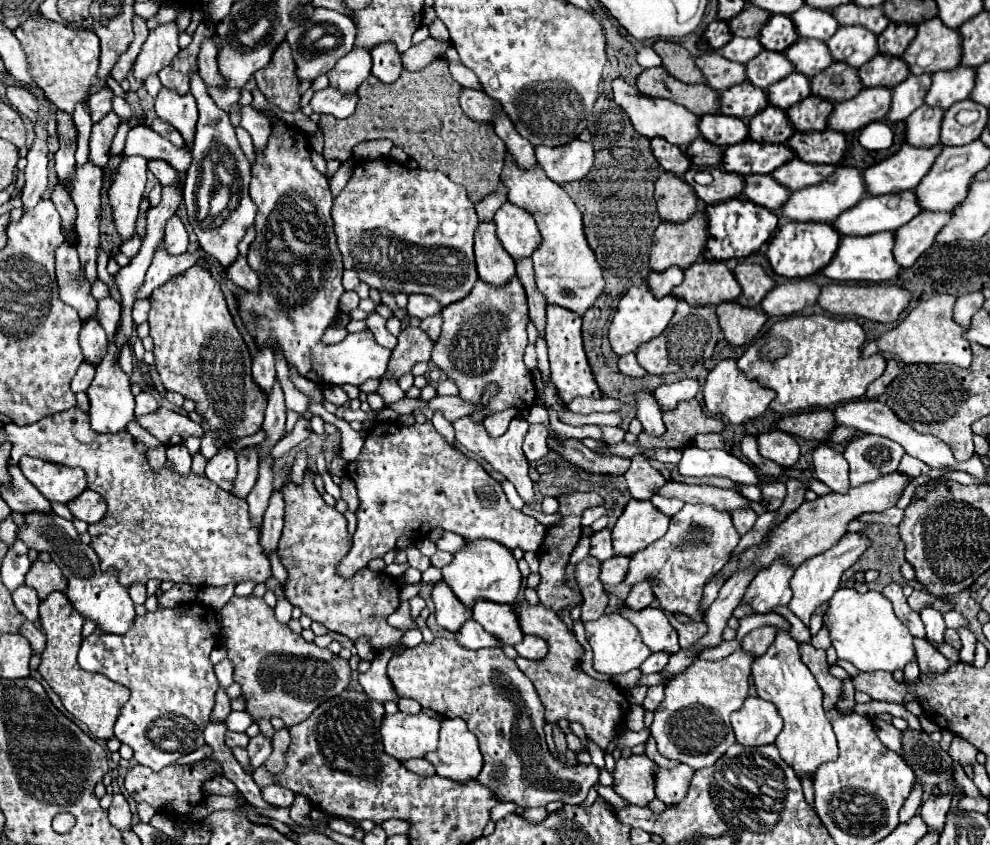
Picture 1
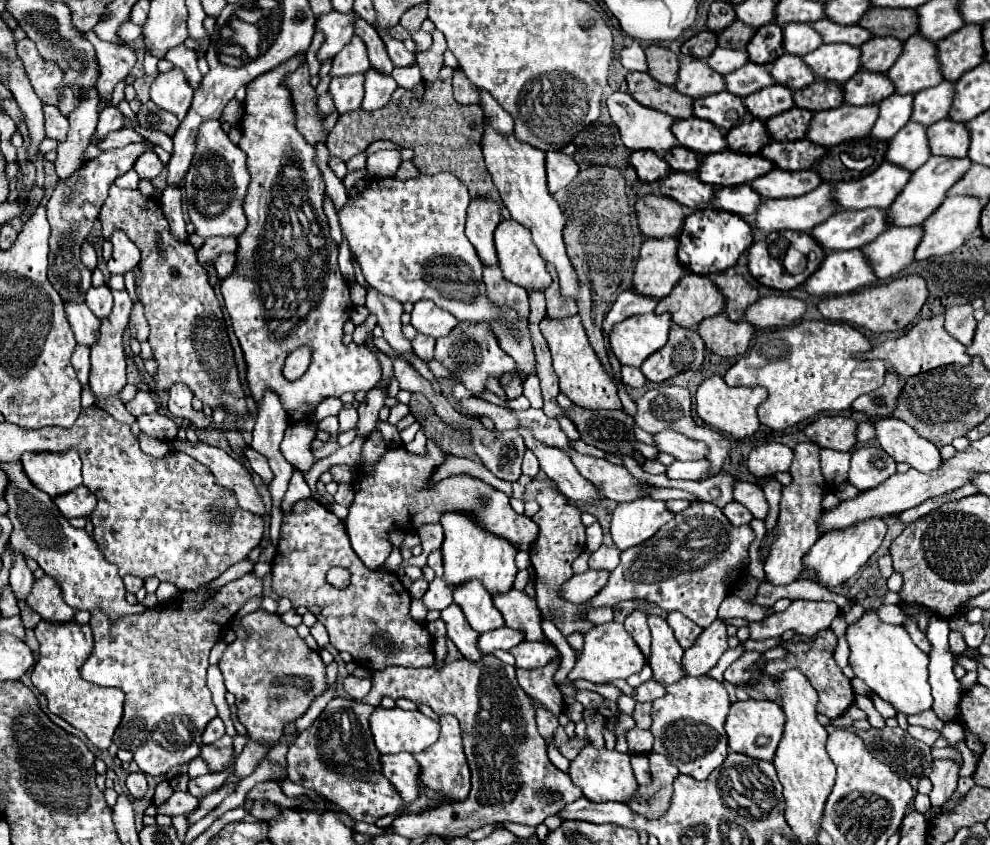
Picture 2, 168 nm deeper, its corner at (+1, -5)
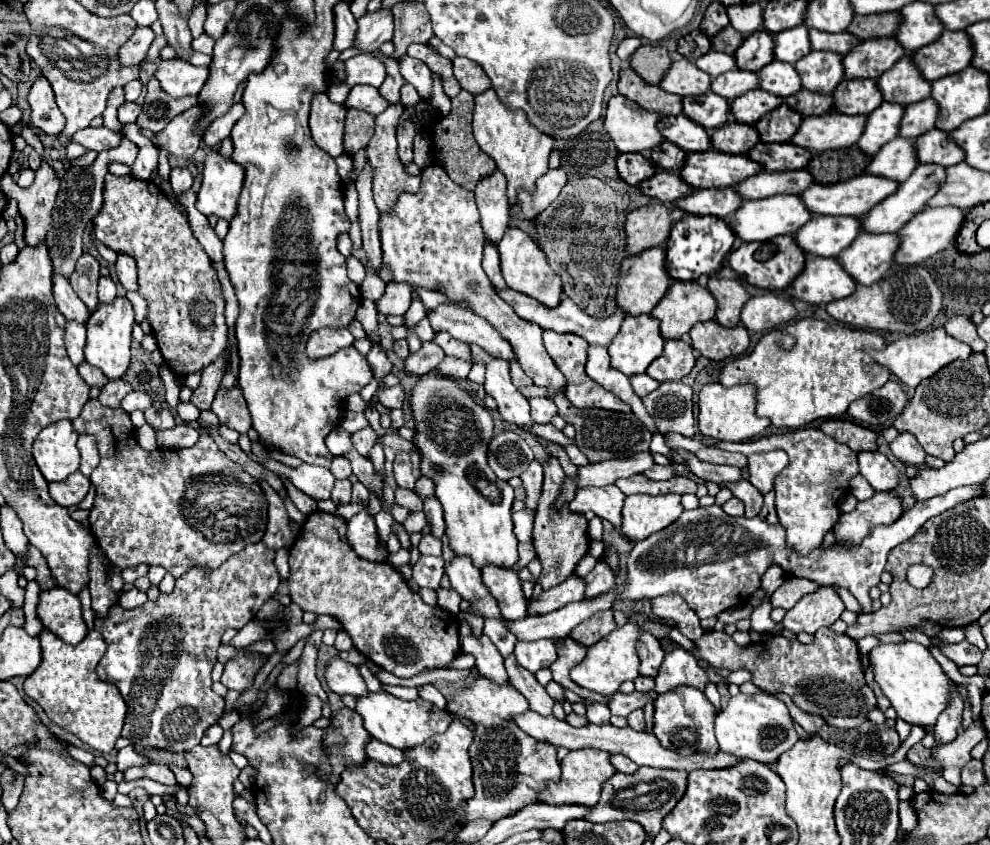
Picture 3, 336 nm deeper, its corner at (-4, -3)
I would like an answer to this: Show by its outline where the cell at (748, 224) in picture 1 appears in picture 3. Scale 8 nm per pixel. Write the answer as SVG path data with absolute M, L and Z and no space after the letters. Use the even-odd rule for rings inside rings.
M686 214L682 220L678 220L672 226L672 232L666 244L668 274L676 280L698 280L702 274L706 276L716 274L734 248L736 234L732 232L734 230L720 218L712 218L712 216L702 218L702 216Z

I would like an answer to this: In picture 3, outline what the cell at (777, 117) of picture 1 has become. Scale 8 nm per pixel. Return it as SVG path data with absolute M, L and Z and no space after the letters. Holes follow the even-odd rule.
M726 122L726 126L712 132L712 146L720 152L748 154L760 142L760 134L752 124Z

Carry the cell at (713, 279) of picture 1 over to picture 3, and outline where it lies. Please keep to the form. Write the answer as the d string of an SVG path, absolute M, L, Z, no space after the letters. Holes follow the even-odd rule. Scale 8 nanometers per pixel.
M690 280L674 282L662 302L652 310L652 316L660 320L664 338L684 338L694 324L714 320L716 308L716 298L696 280Z

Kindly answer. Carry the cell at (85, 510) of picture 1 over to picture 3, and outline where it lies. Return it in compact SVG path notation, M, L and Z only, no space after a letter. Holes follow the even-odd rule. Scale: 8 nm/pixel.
M82 472L72 474L72 478L68 478L68 482L50 484L50 496L64 508L80 504L86 498L88 490L90 490L90 480Z

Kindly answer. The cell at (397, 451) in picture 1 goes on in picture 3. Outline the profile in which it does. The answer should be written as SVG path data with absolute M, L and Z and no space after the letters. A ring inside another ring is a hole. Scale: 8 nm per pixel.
M368 508L360 510L348 520L348 542L360 558L370 562L386 562L388 546L380 540L374 516L368 512Z

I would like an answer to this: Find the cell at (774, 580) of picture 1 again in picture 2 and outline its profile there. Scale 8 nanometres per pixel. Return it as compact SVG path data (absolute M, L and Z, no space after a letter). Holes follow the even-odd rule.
M799 442L793 448L793 464L789 468L791 484L781 490L781 512L777 520L777 538L765 560L765 576L771 584L789 584L803 570L803 556L809 552L811 544L819 538L819 512L823 512L821 500L831 486L825 482L819 464L821 448L815 442Z

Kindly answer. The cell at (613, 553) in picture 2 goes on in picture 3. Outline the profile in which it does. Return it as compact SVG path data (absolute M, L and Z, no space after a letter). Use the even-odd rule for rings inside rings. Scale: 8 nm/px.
M600 558L594 566L594 570L586 576L586 598L592 598L604 590L610 590L612 586L616 586L616 578L614 578L614 570Z

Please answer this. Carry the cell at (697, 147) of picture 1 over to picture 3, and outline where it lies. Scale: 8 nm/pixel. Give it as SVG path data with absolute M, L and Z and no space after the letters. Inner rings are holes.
M662 142L660 146L656 146L656 150L652 150L652 162L658 166L658 168L664 168L668 172L676 172L684 166L684 160L686 160L686 152L676 146L674 142Z

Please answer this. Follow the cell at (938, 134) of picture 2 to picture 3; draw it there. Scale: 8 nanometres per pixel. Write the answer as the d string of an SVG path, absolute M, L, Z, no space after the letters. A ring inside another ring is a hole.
M932 128L928 134L916 138L916 150L924 164L936 162L942 166L954 166L966 158L964 150L952 140L952 136L940 128Z

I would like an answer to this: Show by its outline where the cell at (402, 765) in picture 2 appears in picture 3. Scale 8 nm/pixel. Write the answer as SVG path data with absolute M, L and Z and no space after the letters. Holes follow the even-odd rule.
M368 742L368 748L366 748L366 754L368 758L376 760L376 762L382 762L386 766L396 766L404 760L404 752L398 750L398 748L392 748L388 744L382 744L382 742Z

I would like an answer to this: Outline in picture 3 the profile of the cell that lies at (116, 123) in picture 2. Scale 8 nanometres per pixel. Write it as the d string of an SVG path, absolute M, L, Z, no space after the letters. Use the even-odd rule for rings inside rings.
M124 102L118 108L118 120L120 120L120 124L132 124L132 122L136 122L138 114L140 114L140 106L134 104L134 102Z

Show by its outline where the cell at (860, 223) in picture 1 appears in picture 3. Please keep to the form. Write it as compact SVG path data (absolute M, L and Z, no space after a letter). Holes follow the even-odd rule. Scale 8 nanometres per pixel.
M814 216L796 232L796 242L814 256L838 256L862 234L862 220L848 216Z

